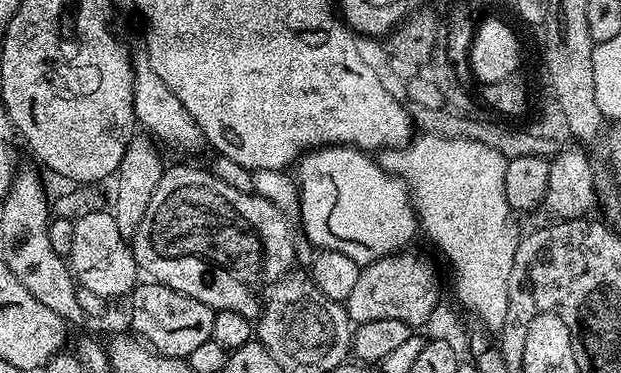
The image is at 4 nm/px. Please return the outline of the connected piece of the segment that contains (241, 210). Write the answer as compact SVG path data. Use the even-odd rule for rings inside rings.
M198 167L163 170L160 185L156 185L144 221L140 221L132 240L134 260L145 274L146 271L150 274L147 276L153 282L168 285L168 289L176 289L176 293L184 293L208 305L214 312L244 313L244 317L254 321L264 302L263 296L258 296L258 290L283 278L293 268L290 266L294 263L294 235L286 220L289 218L282 217L279 221L278 239L270 239L276 208L264 197L238 192L231 184L225 184L217 175L206 171Z

